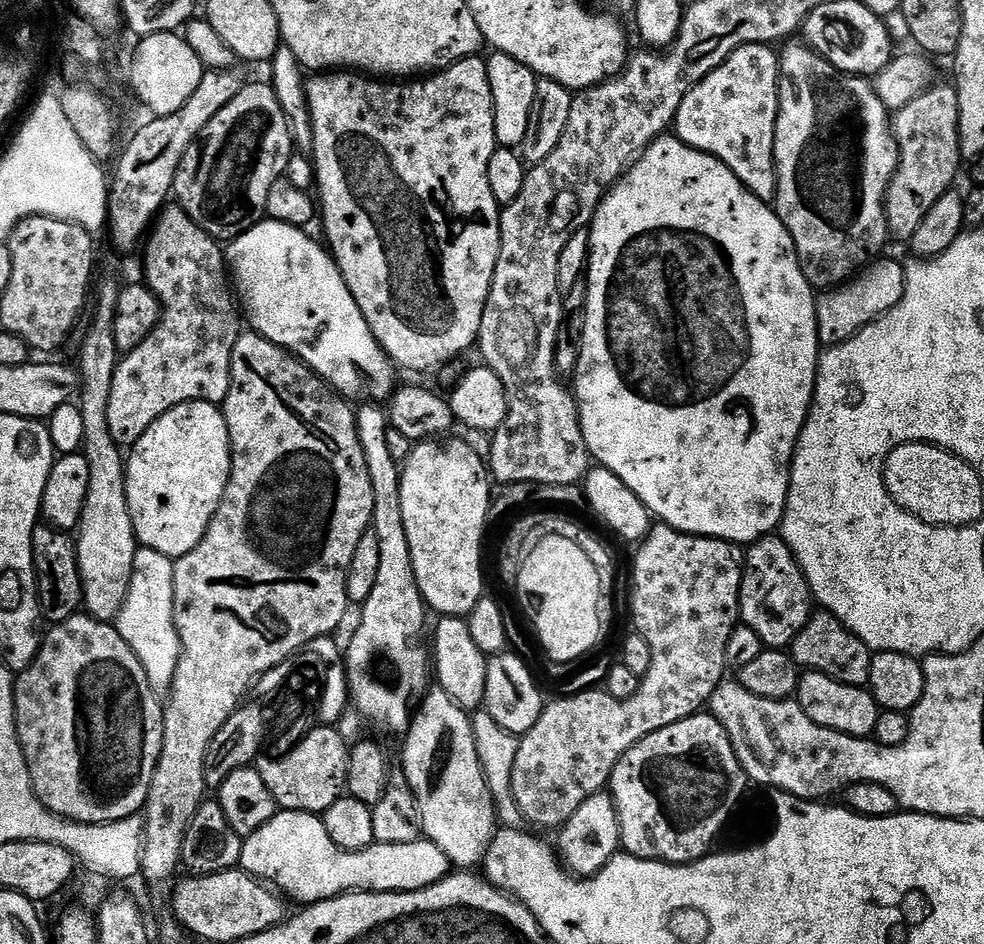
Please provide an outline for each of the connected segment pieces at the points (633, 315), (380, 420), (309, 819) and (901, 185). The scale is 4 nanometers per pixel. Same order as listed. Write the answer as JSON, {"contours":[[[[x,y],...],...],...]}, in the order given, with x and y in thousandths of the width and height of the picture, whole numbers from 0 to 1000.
{"contours":[[[[676,142],[666,148],[615,206],[598,251],[596,345],[585,385],[583,418],[601,486],[609,495],[619,496],[659,537],[668,552],[690,564],[741,572],[749,578],[763,578],[769,572],[786,567],[797,549],[809,466],[825,435],[829,387],[833,385],[835,372],[829,349],[830,315],[813,284],[809,257],[803,252],[799,239],[788,224],[767,208],[734,171],[695,153],[686,143]]],[[[370,426],[367,432],[361,433],[362,438],[362,454],[364,456],[364,468],[368,468],[368,481],[372,481],[372,498],[376,498],[376,515],[380,515],[380,544],[378,546],[377,564],[384,570],[384,612],[380,615],[380,625],[376,625],[376,633],[372,633],[372,638],[365,645],[366,648],[366,666],[358,674],[358,679],[354,682],[354,691],[352,686],[352,711],[354,713],[354,735],[357,745],[362,746],[362,750],[379,767],[382,771],[387,771],[390,775],[407,775],[414,776],[415,770],[419,767],[421,751],[424,749],[425,743],[436,732],[437,729],[437,686],[433,681],[433,669],[431,674],[431,648],[433,649],[433,641],[431,639],[431,630],[427,628],[427,622],[423,615],[421,608],[421,595],[417,591],[417,570],[413,570],[413,553],[409,553],[409,515],[407,514],[408,493],[400,489],[400,485],[396,482],[396,471],[392,469],[392,456],[396,451],[394,438],[385,427]]],[[[285,858],[266,879],[250,887],[243,918],[312,960],[356,945],[424,945],[456,927],[457,912],[434,888],[409,896],[380,892],[366,903],[353,903],[334,888],[324,863]]],[[[948,88],[905,124],[907,141],[915,157],[915,171],[898,208],[898,226],[902,232],[902,248],[908,255],[926,255],[929,244],[937,239],[937,231],[945,227],[949,214],[953,214],[957,206],[968,202],[971,195],[967,194],[976,182],[976,113],[971,92],[963,89]]]]}

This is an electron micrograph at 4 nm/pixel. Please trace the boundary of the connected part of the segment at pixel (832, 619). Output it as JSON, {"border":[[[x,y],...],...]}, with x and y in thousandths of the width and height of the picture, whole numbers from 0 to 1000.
{"border":[[[829,646],[826,647],[816,667],[809,673],[809,679],[803,684],[803,694],[814,709],[834,712],[857,725],[878,729],[884,718],[888,692],[872,675],[867,674],[851,653]]]}

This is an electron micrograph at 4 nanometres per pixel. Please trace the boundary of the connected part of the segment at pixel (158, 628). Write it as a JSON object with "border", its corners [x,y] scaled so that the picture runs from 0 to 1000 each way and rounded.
{"border":[[[139,579],[132,625],[116,663],[124,672],[132,689],[144,701],[148,718],[160,735],[175,732],[177,714],[183,700],[183,673],[177,655],[177,593],[161,583]]]}

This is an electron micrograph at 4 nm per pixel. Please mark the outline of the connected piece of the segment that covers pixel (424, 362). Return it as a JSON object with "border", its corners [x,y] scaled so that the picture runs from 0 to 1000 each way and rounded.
{"border":[[[487,58],[475,59],[464,68],[458,68],[442,78],[435,78],[418,87],[391,87],[386,83],[375,83],[354,74],[337,74],[332,78],[318,79],[312,90],[313,115],[319,138],[315,165],[321,180],[323,216],[327,221],[327,233],[329,229],[335,270],[346,284],[348,294],[360,320],[364,320],[364,328],[368,328],[380,358],[388,367],[390,374],[398,380],[399,387],[407,392],[416,390],[419,394],[435,394],[438,390],[446,392],[467,379],[463,377],[470,376],[479,364],[481,368],[485,363],[490,333],[500,306],[502,286],[506,282],[510,217],[502,210],[496,188],[498,167],[502,167],[506,154],[502,142],[502,104],[495,63]]]}

